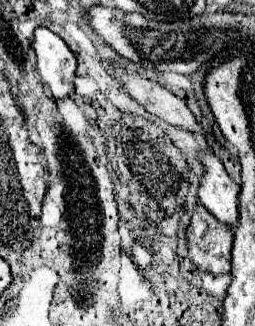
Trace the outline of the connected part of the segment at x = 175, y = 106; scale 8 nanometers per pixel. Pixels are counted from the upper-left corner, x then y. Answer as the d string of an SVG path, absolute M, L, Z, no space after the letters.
M123 68L113 70L113 74L119 76L123 90L129 96L133 96L147 112L159 116L161 120L165 120L175 128L181 128L187 132L199 132L199 134L203 132L203 128L197 124L187 104L181 98L173 96L169 90L161 88L157 82L129 74Z

